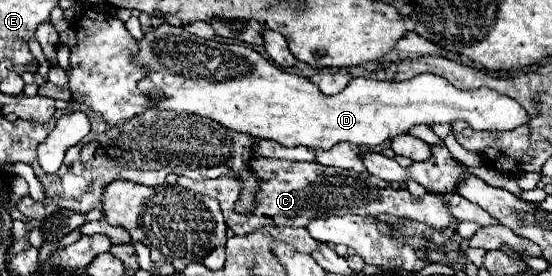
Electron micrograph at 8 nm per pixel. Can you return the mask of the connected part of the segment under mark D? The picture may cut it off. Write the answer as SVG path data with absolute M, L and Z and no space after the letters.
M162 24L140 40L136 62L146 64L150 70L138 82L140 90L144 94L156 90L166 96L156 108L200 114L232 130L276 140L288 148L302 144L328 150L336 142L352 142L364 150L388 144L394 136L408 134L418 124L432 126L464 120L472 130L500 132L530 122L530 114L514 98L488 88L464 92L432 74L418 74L402 82L358 76L342 92L326 96L308 78L282 70L250 46L204 40L186 28L170 24Z

